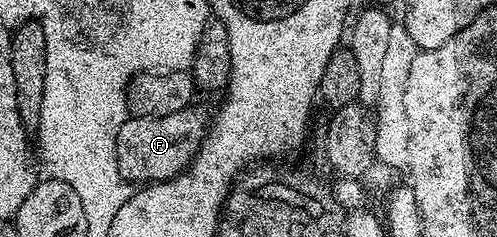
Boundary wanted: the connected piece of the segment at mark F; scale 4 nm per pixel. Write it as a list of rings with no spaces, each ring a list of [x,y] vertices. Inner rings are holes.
[[[191,107],[156,119],[128,117],[117,133],[115,160],[124,180],[132,184],[162,183],[187,170],[191,158],[203,143],[204,134],[205,119],[203,123],[202,117]]]

